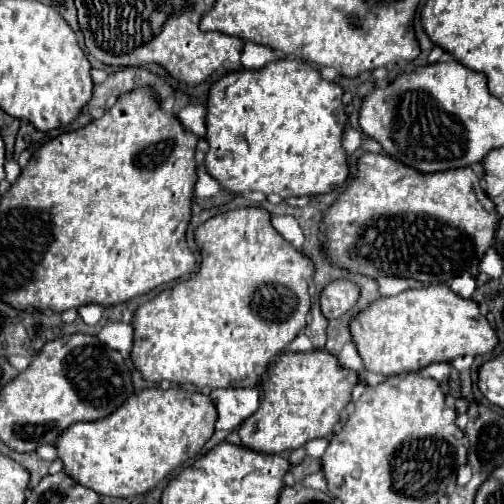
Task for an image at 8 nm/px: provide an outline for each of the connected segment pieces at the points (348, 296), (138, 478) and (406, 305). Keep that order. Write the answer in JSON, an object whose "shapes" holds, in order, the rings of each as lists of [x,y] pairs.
{"shapes":[[[[346,279],[332,281],[320,291],[320,311],[326,319],[342,317],[358,299],[358,287]]],[[[180,387],[144,389],[120,409],[100,421],[76,423],[64,429],[54,447],[64,465],[64,473],[76,483],[110,497],[134,497],[150,491],[160,479],[180,463],[192,459],[196,447],[212,437],[216,409],[202,393],[188,393]]],[[[428,285],[392,297],[380,297],[354,315],[348,329],[364,369],[384,377],[420,371],[430,363],[450,363],[462,355],[484,355],[498,343],[494,329],[480,315],[478,305],[458,297],[446,285]]]]}

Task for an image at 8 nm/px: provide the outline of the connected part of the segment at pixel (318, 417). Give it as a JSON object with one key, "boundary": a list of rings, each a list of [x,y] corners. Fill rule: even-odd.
{"boundary":[[[324,349],[308,353],[286,351],[266,373],[268,379],[260,383],[260,407],[242,421],[238,435],[240,445],[272,455],[298,449],[316,437],[330,437],[340,423],[340,411],[350,403],[352,387],[358,383],[358,375],[350,369],[340,369],[336,357]]]}

